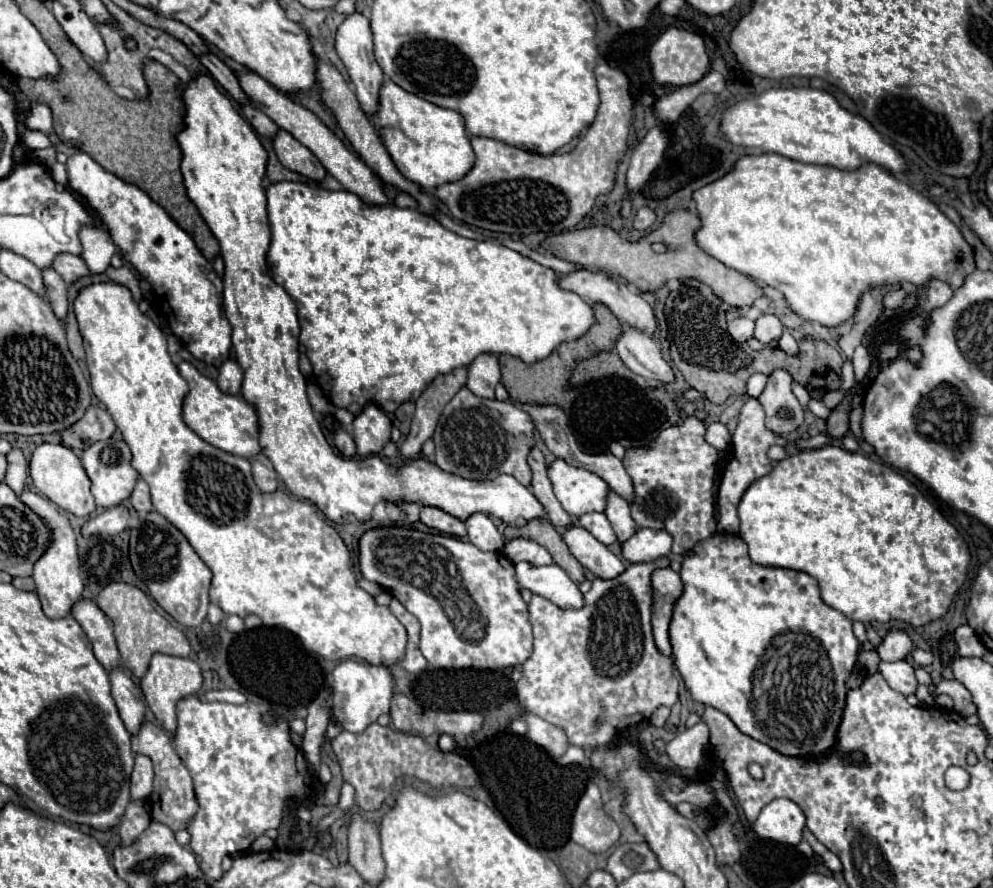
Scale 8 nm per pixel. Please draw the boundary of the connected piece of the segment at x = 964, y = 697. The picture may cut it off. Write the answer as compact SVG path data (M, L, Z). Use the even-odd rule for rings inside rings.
M942 680L942 682L934 684L932 696L940 696L940 694L948 694L954 700L954 710L960 712L962 716L976 714L976 708L972 704L970 692L960 682L956 682L956 680Z

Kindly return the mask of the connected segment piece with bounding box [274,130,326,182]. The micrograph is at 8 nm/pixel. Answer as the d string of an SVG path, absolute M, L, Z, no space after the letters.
M280 130L274 136L274 150L276 150L280 164L286 166L288 170L294 170L316 182L324 180L326 170L324 170L322 162L286 130Z

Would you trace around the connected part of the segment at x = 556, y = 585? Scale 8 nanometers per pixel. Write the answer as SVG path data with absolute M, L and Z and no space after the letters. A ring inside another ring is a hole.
M518 562L516 580L522 590L530 590L560 608L580 608L584 606L582 592L578 590L576 582L568 578L568 574L558 564L536 566L530 562Z

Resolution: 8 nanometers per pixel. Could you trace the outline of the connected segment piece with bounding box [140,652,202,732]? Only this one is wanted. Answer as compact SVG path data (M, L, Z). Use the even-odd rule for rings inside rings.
M154 654L148 672L142 676L140 680L144 698L150 706L150 710L154 712L156 720L160 722L160 726L164 726L168 732L176 730L176 702L184 696L196 694L202 686L202 672L198 668L198 664L190 658L178 658L178 656L170 656L170 654Z

